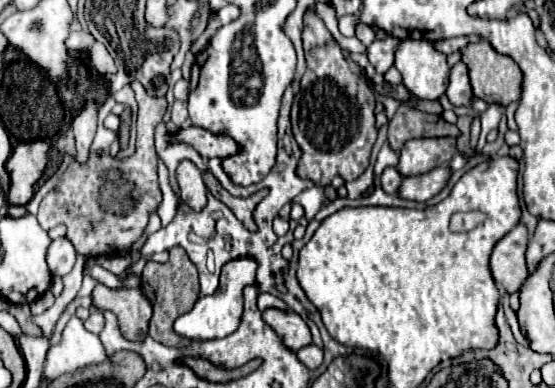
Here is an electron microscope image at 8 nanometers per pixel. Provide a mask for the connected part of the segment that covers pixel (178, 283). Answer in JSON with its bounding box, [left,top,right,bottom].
[141,248,199,346]

